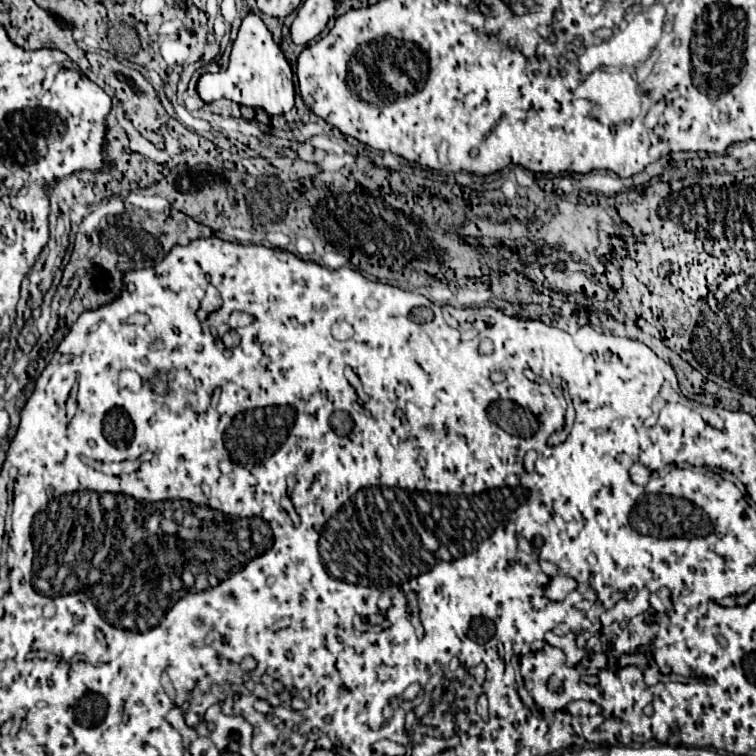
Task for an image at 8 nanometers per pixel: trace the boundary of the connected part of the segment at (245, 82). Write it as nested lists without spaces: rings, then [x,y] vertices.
[[[250,13],[242,19],[238,37],[234,39],[234,45],[232,45],[228,69],[216,75],[210,75],[210,73],[202,75],[198,81],[198,95],[206,103],[224,97],[238,105],[264,109],[268,115],[284,115],[294,107],[296,89],[292,79],[292,67],[284,57],[280,45],[274,41],[272,33],[268,31],[268,27],[258,15]]]

